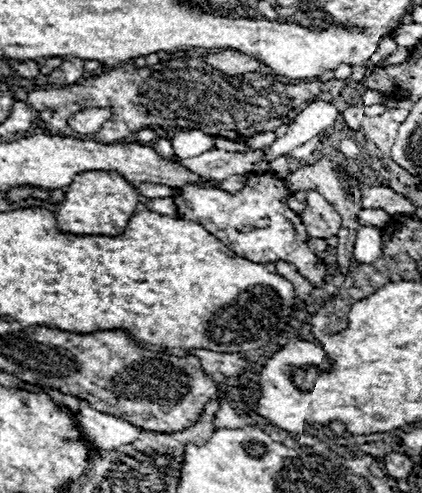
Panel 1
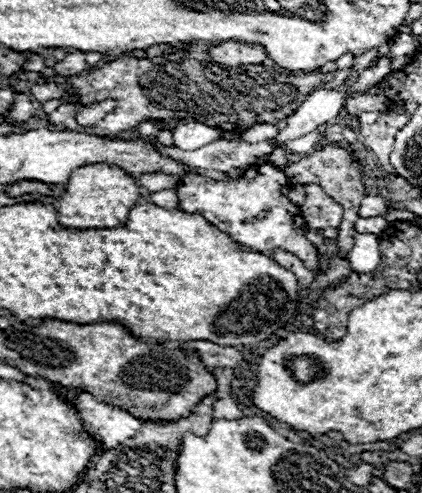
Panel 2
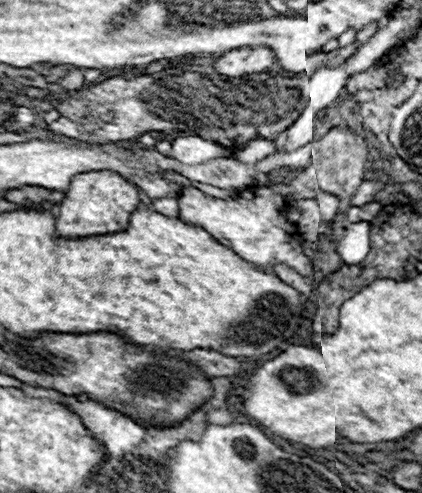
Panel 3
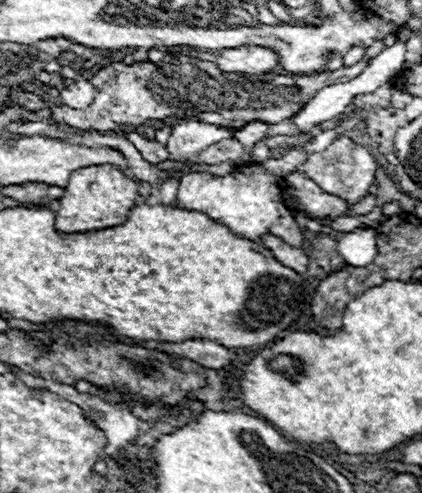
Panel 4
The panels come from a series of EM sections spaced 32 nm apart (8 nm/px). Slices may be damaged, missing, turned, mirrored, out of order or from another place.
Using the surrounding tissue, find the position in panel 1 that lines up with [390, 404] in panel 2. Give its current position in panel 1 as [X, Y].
[391, 396]

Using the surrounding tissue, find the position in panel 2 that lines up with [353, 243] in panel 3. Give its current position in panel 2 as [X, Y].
[361, 253]

